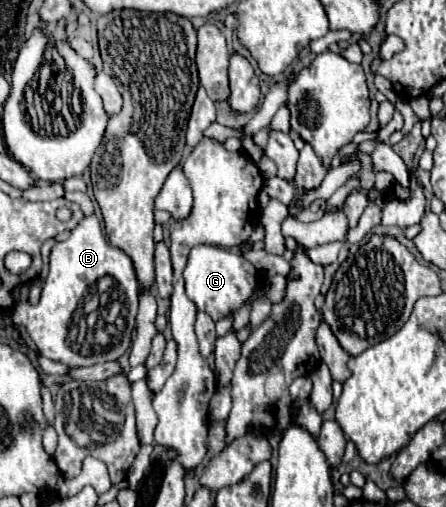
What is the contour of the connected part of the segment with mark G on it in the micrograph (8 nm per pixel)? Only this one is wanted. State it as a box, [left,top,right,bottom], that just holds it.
[184,244,260,322]

